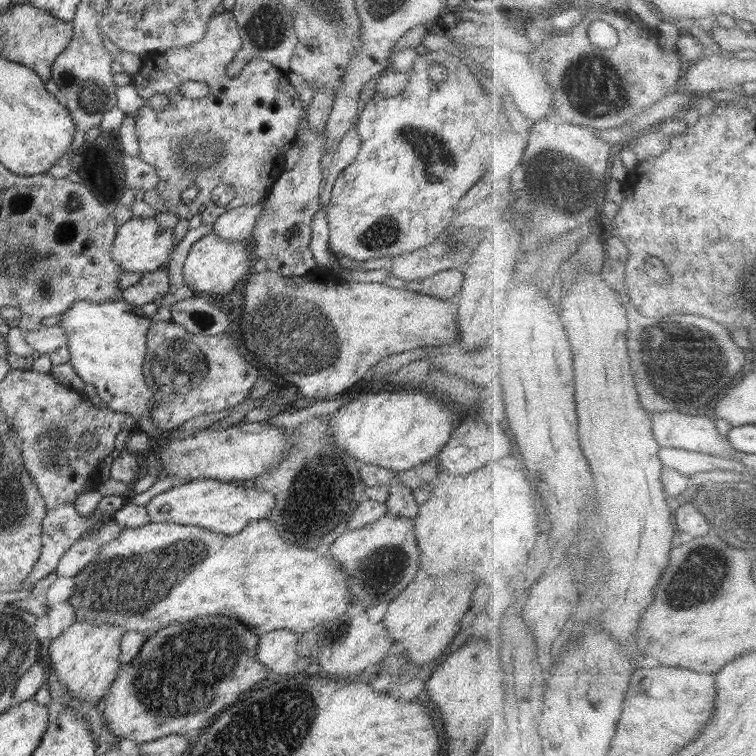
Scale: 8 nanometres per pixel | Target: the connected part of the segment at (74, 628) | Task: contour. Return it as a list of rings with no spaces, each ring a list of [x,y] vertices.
[[[76,619],[66,632],[60,633],[58,638],[52,640],[48,653],[52,668],[56,671],[60,684],[70,693],[67,701],[74,702],[76,697],[84,701],[102,700],[114,682],[114,676],[118,674],[118,668],[122,668],[120,658],[120,638],[125,633],[122,627],[112,623],[100,623],[92,627],[86,619]]]

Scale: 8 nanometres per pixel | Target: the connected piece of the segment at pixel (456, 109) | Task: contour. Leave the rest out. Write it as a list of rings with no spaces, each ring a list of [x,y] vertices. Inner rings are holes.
[[[448,49],[440,52],[428,52],[427,54],[420,55],[419,59],[414,63],[414,66],[407,72],[410,82],[406,85],[403,94],[398,94],[391,97],[382,97],[377,93],[368,100],[368,104],[364,106],[364,110],[360,113],[360,119],[356,124],[356,131],[360,135],[360,150],[350,166],[346,166],[338,178],[334,181],[334,186],[331,190],[331,197],[328,205],[326,206],[326,220],[329,226],[329,242],[330,250],[337,253],[339,257],[348,256],[357,262],[364,262],[382,257],[390,257],[400,254],[407,254],[414,252],[418,248],[424,248],[428,244],[432,244],[436,240],[436,236],[448,233],[450,226],[450,210],[454,206],[458,206],[460,198],[480,180],[480,176],[484,174],[484,134],[486,134],[486,90],[484,90],[476,78],[470,74],[470,69],[466,67],[458,56],[455,56]],[[440,63],[446,67],[448,71],[448,80],[444,82],[444,87],[437,87],[432,84],[432,80],[428,78],[428,71],[432,64]]]

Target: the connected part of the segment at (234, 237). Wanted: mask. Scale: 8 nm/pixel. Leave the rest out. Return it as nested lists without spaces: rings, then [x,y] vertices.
[[[266,196],[254,205],[242,205],[226,211],[213,223],[212,231],[225,241],[249,241],[264,204],[266,204]]]

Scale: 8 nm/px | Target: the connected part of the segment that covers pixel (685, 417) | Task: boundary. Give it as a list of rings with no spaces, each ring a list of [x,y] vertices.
[[[652,412],[654,430],[663,447],[685,448],[693,452],[731,458],[734,444],[720,434],[716,419],[708,412],[698,415],[676,412]]]

